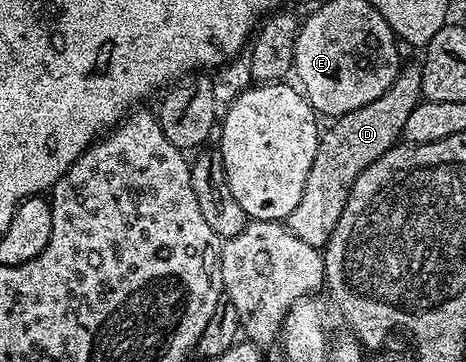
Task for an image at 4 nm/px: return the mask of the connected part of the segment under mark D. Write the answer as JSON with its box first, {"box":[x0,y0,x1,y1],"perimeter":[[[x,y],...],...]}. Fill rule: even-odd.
{"box":[286,63,421,249],"perimeter":[[[405,63],[396,81],[382,95],[374,98],[374,102],[366,102],[366,106],[358,110],[350,110],[335,117],[329,123],[332,125],[321,131],[318,154],[314,154],[314,166],[310,166],[302,198],[298,201],[298,206],[290,210],[286,221],[288,229],[302,238],[302,242],[310,242],[310,246],[319,249],[327,244],[330,234],[334,234],[334,226],[338,226],[338,218],[342,218],[342,210],[346,210],[348,195],[358,174],[382,158],[382,154],[397,147],[398,141],[403,137],[406,118],[410,118],[417,104],[421,103],[421,86],[421,65]]]}

